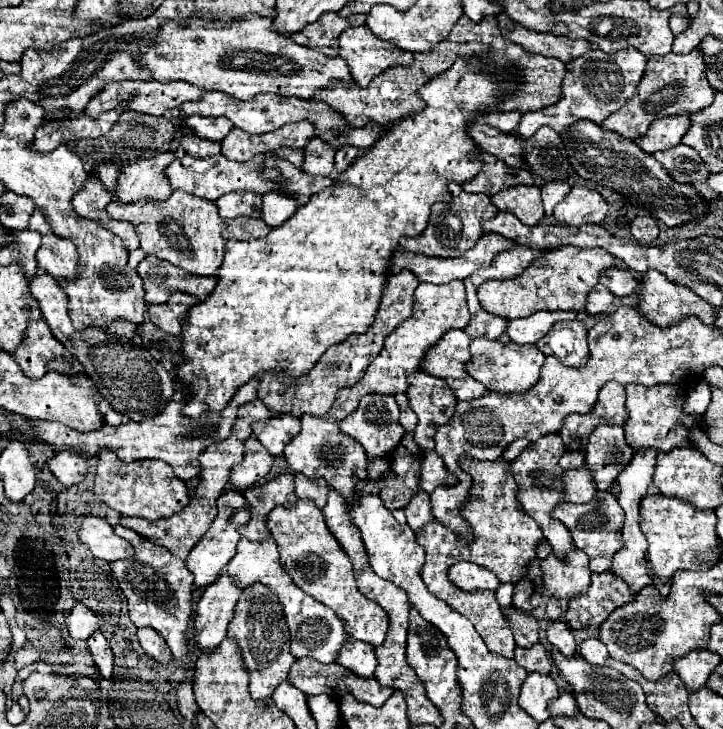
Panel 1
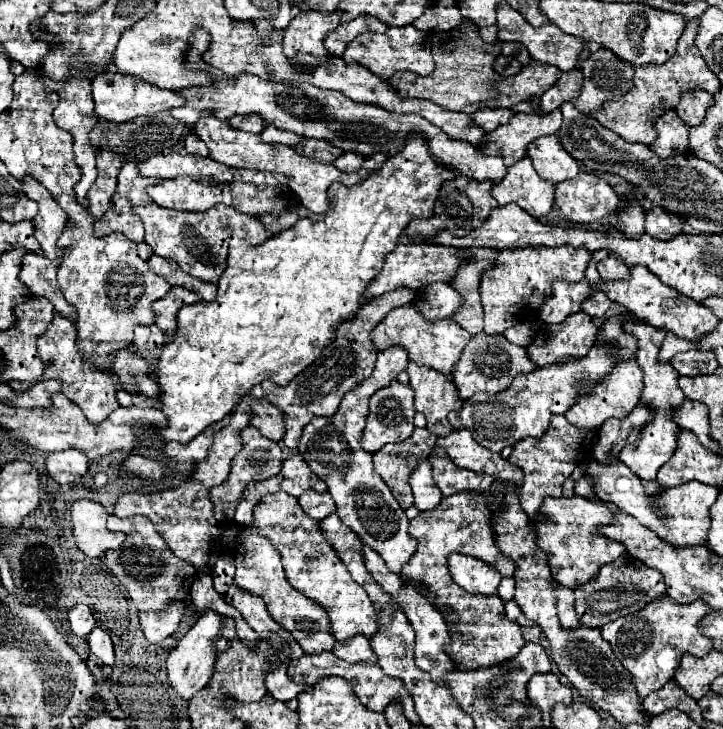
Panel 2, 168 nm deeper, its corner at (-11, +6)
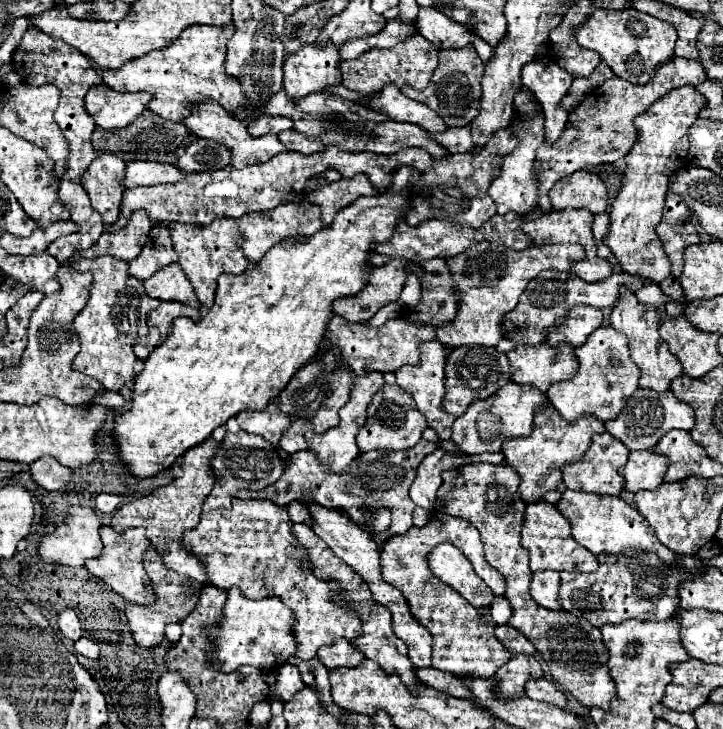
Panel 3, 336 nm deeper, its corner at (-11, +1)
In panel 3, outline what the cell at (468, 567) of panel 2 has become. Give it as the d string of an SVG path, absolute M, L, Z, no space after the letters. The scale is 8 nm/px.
M451 543L437 545L429 553L429 567L435 573L435 577L439 577L443 583L459 591L461 597L467 599L473 607L489 607L495 599L495 595L483 583L483 579L475 575L465 555Z

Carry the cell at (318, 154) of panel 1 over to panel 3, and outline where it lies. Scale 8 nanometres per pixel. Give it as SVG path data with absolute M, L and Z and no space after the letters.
M289 129L279 133L279 141L289 149L289 151L299 151L303 155L311 155L315 151L323 151L323 143L319 139L307 139L305 135L299 135L297 131Z

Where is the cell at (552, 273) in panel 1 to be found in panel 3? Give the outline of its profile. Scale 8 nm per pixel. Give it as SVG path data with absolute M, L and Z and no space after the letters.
M475 243L467 251L447 259L449 271L455 277L455 287L461 295L461 307L453 323L437 329L437 339L443 345L485 345L495 347L503 339L503 315L513 311L519 303L521 293L527 283L543 271L563 271L571 273L573 265L585 257L585 249L579 243L563 245L541 245L523 251L507 249L493 243Z

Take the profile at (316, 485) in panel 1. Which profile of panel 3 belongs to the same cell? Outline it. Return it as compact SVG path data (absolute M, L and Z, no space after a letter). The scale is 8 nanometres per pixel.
M291 501L287 509L289 509L289 515L291 515L293 523L305 523L305 525L311 527L311 515L307 515L307 507L303 507L303 503Z

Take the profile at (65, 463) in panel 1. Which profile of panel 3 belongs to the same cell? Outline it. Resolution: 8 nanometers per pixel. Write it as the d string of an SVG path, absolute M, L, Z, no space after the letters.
M41 457L29 467L33 479L47 491L59 491L73 479L73 471L69 467L63 467L57 459L51 457Z

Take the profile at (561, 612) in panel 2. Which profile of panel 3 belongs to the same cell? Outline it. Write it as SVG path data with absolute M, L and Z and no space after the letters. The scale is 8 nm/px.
M535 571L531 581L533 599L547 609L561 609L559 603L559 573L555 571Z

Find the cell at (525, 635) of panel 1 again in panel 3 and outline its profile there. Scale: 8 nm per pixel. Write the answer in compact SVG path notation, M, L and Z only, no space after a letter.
M499 625L495 629L497 639L501 639L501 643L511 651L511 653L535 653L535 647L531 641L527 641L527 637L521 631L515 631L515 627L511 625Z

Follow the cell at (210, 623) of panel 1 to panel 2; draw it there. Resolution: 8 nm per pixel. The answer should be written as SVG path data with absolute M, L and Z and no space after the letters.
M207 612L203 616L199 616L199 620L195 622L195 626L179 640L177 648L173 648L167 656L167 678L171 688L175 688L175 692L179 694L179 698L183 702L189 702L193 698L193 694L201 688L207 686L209 678L211 678L211 670L215 668L215 636L221 630L221 622L223 616L217 612Z

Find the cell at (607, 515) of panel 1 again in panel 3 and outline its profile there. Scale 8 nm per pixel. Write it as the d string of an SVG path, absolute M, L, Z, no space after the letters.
M537 501L527 505L525 523L521 529L521 543L529 551L531 571L553 569L553 571L591 573L595 571L595 567L599 567L597 555L587 551L571 537L571 523L567 523L567 517L553 503L547 503L547 501Z

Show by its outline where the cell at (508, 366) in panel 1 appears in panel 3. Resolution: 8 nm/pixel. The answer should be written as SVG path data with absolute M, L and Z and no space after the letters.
M455 347L451 355L447 357L445 367L445 387L447 395L443 401L443 409L451 415L463 415L463 411L475 401L475 399L487 399L491 397L499 387L507 385L511 381L511 369L509 359L505 353L495 351L495 347Z

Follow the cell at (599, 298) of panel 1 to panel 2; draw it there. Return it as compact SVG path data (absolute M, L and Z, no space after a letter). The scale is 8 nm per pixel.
M595 292L591 298L587 298L583 304L581 304L581 310L585 314L589 314L591 318L601 318L611 306L611 300L605 296L605 294L599 294Z

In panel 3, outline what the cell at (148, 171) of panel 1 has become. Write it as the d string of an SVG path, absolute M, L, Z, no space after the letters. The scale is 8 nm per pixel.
M135 211L127 227L121 227L119 231L103 231L99 241L93 247L81 251L81 255L83 257L113 255L125 261L133 261L139 255L139 251L145 247L149 231L151 231L151 219L147 219L147 213Z

